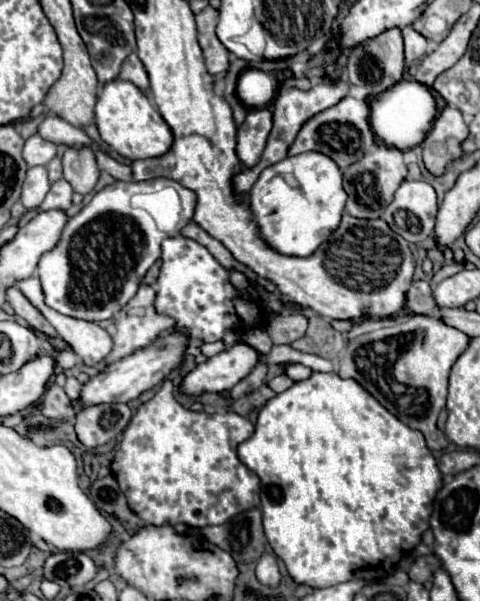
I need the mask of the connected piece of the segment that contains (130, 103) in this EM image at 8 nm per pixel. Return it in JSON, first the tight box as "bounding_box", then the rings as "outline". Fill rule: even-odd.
{"bounding_box":[95,79,173,161],"outline":[[[111,79],[99,89],[95,103],[95,123],[99,127],[101,139],[131,161],[163,155],[169,151],[169,143],[173,143],[169,125],[161,119],[155,103],[131,81]]]}

